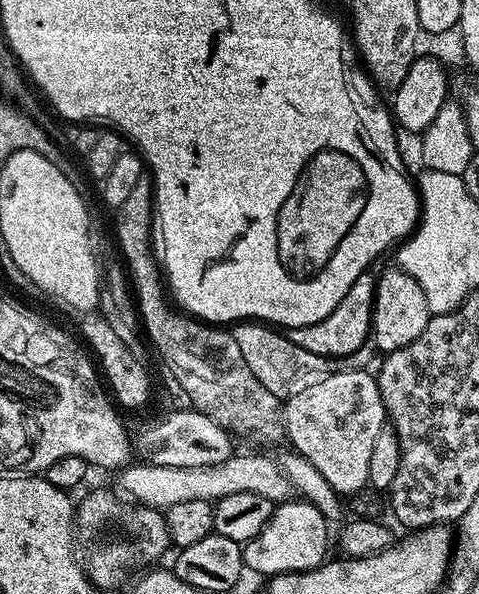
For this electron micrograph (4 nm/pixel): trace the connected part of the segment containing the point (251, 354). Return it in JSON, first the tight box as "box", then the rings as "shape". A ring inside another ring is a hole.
{"box":[232,322,354,398],"shape":[[[241,322],[232,329],[235,342],[239,342],[239,351],[242,352],[247,366],[251,366],[251,374],[271,390],[278,398],[288,398],[308,390],[331,378],[336,372],[348,372],[354,367],[353,356],[320,356],[311,354],[311,350],[303,350],[303,346],[295,346],[288,335],[282,334],[276,327],[266,326],[261,322]]]}

